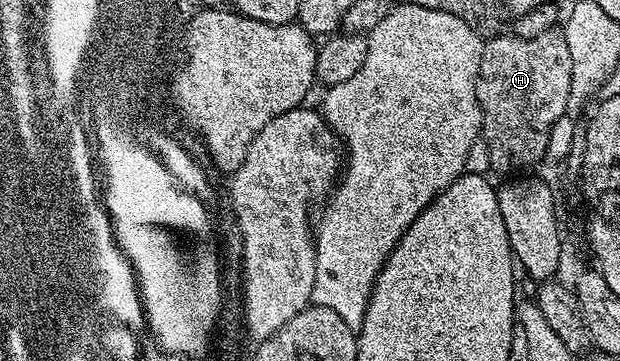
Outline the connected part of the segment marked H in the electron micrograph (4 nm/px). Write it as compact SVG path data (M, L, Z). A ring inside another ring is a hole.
M558 27L549 29L545 34L537 34L537 38L500 34L484 43L477 76L477 100L482 110L481 136L488 147L490 166L494 173L511 172L505 174L508 175L524 171L521 169L537 163L544 156L551 128L568 113L571 85L572 59L569 58L569 46L565 46L565 38Z

